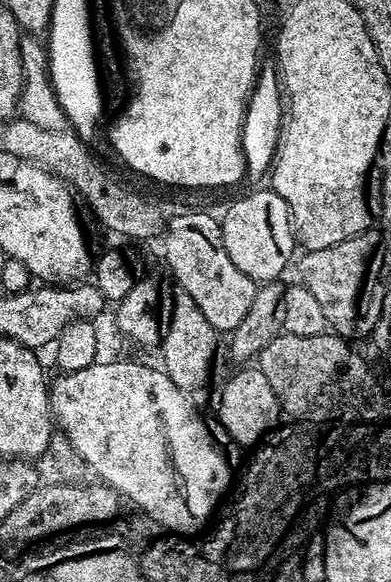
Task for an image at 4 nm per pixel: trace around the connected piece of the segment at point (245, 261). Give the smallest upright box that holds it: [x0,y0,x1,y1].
[218,188,294,284]

